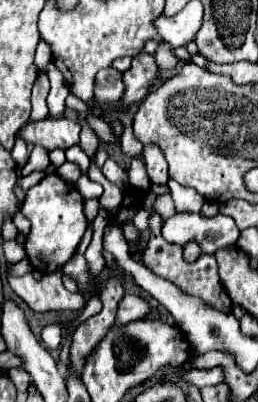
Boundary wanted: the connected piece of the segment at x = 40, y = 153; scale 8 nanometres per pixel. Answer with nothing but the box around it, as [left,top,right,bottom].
[22,146,50,176]

